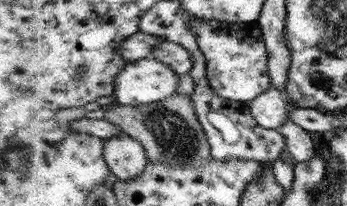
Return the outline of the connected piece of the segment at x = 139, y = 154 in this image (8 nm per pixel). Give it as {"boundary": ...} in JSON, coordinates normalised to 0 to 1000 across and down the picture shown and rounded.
{"boundary":[[[366,646],[305,684],[303,777],[323,816],[326,879],[349,883],[406,864],[432,791],[415,699]]]}

